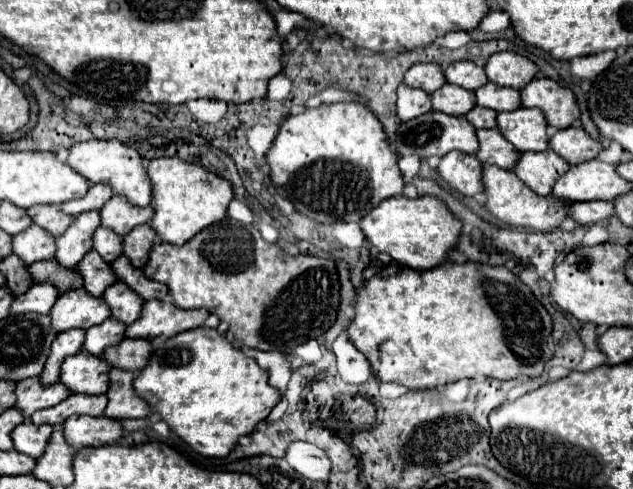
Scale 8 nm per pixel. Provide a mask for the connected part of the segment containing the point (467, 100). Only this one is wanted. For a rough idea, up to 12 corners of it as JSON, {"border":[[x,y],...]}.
{"border":[[452,84],[432,92],[432,110],[464,116],[472,92]]}

